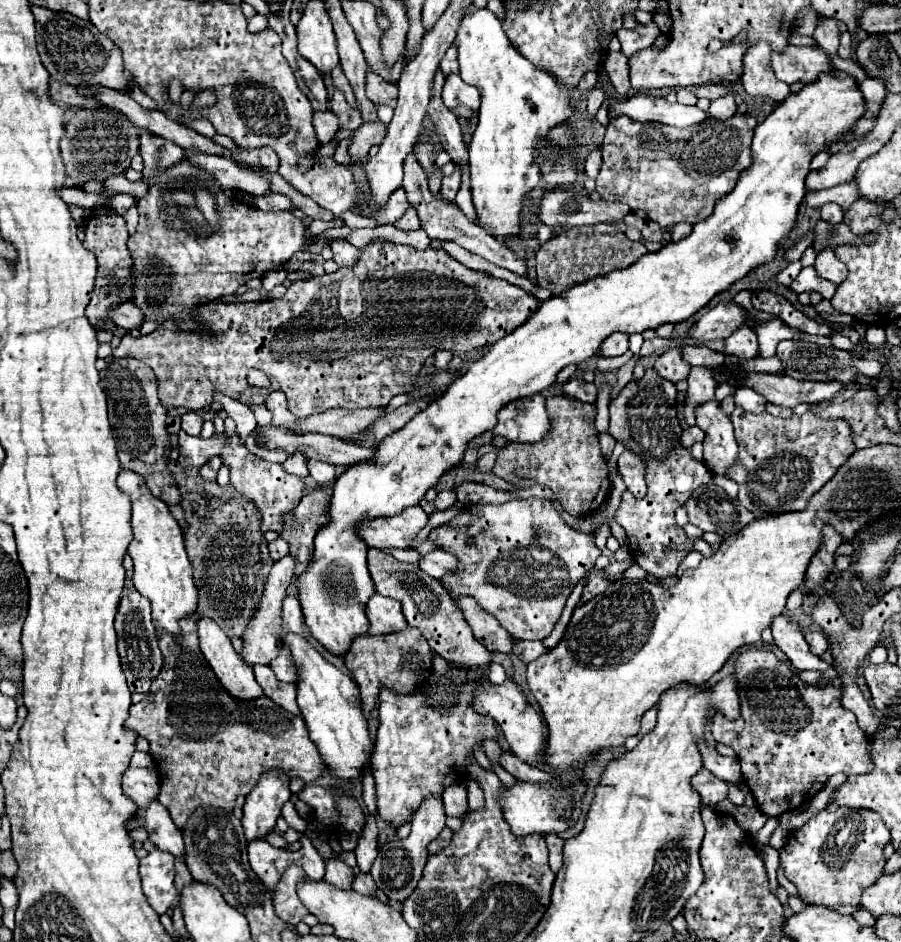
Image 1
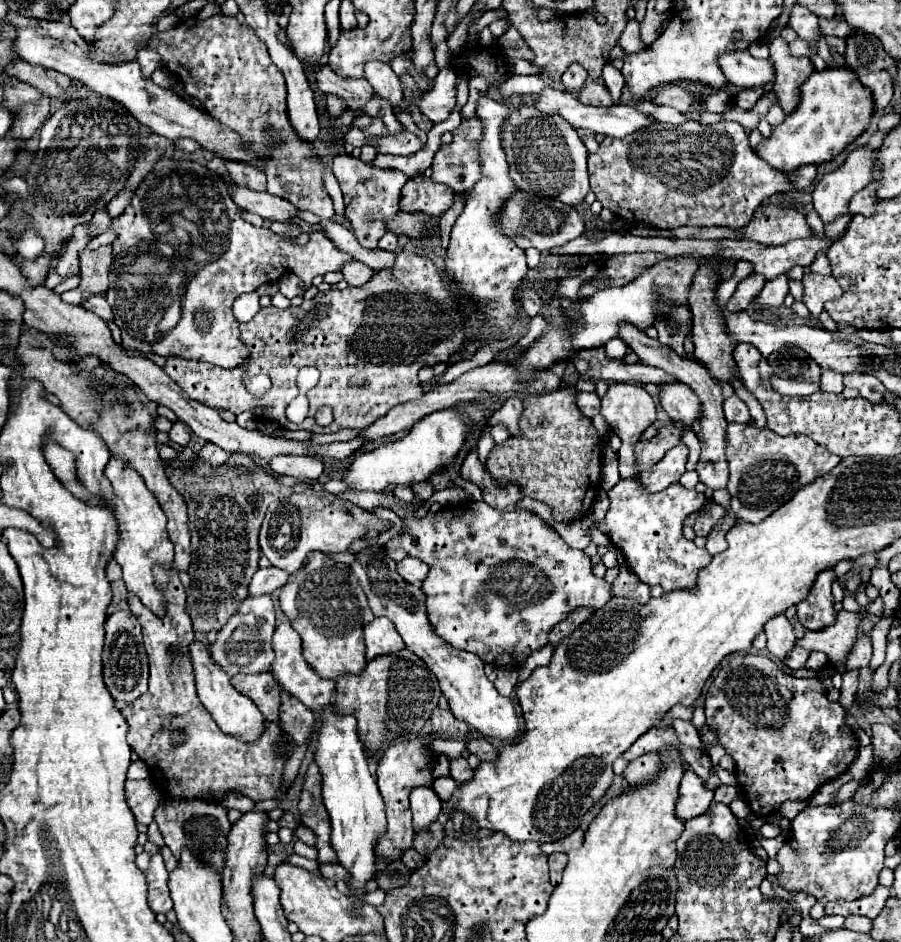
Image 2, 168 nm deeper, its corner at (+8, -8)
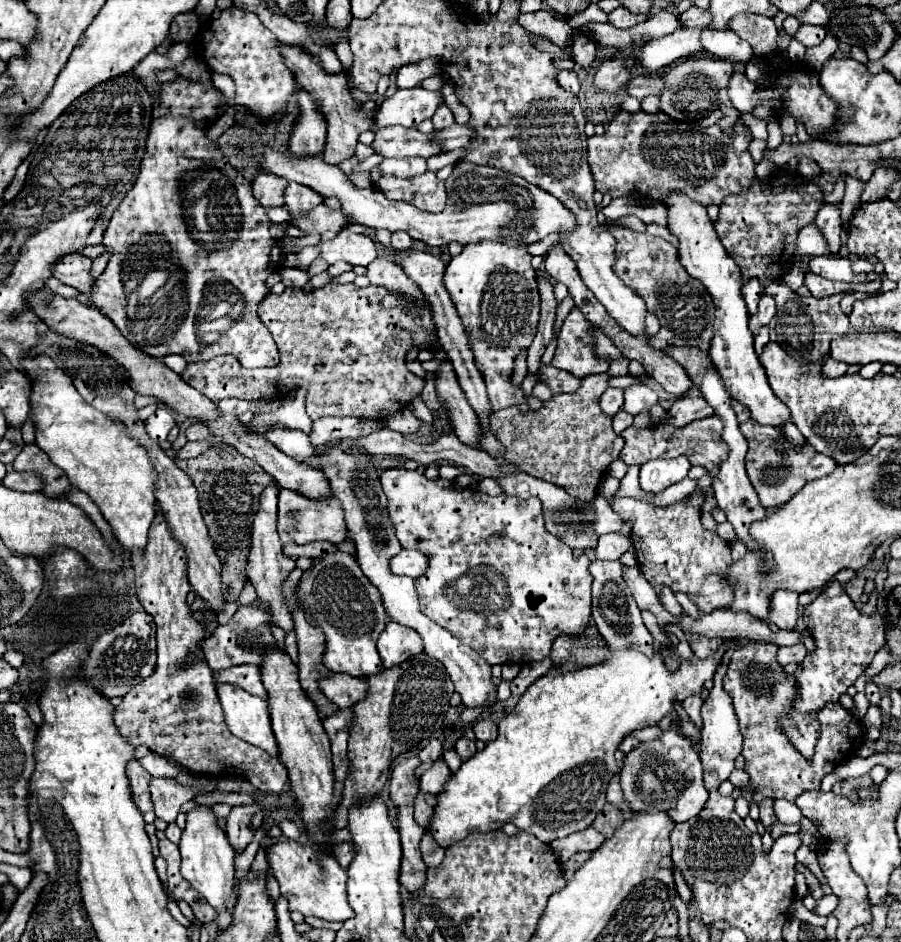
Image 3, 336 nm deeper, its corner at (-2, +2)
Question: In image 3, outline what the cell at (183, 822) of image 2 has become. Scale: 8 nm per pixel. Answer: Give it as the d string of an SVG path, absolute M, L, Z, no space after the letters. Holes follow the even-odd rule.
M152 778L150 794L152 794L156 816L162 818L164 822L174 822L176 814L180 812L180 806L190 802L192 796L196 796L198 792L166 778Z

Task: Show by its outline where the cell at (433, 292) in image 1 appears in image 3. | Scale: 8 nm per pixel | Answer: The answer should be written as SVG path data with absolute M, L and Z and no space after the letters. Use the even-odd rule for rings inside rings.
M332 282L324 288L304 292L302 288L288 286L280 296L268 294L266 300L258 306L260 320L266 324L270 334L276 340L280 352L280 364L270 370L246 370L238 364L234 356L216 356L208 362L188 364L182 378L192 388L208 396L212 402L224 398L242 398L242 400L272 400L272 394L286 396L296 388L306 388L306 412L312 420L322 416L354 416L354 418L372 418L386 420L390 414L402 410L408 402L420 396L424 380L412 374L406 368L406 352L412 342L420 348L428 348L436 342L436 330L432 324L430 304L408 304L400 296L384 292L380 286L358 288L356 284L338 284ZM316 364L322 364L322 370L316 370Z

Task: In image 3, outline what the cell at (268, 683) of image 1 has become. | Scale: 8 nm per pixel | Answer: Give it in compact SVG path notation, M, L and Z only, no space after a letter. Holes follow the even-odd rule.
M240 664L240 666L226 668L226 670L222 670L222 672L214 674L214 676L222 684L234 684L234 686L244 688L246 692L250 692L254 696L266 698L266 690L264 690L262 680L260 680L260 666Z

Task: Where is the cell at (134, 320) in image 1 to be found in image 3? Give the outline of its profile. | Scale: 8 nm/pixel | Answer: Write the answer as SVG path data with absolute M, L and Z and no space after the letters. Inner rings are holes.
M74 252L70 256L62 256L62 260L54 264L52 276L56 276L62 284L88 294L92 292L92 284L94 284L94 280L90 278L90 268L92 268L92 260L88 260L84 254Z

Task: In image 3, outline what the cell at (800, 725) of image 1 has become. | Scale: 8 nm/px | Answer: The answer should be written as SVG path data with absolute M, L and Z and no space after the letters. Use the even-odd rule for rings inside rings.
M748 642L736 648L728 664L728 674L724 678L724 690L734 700L734 712L744 736L744 770L750 776L750 784L754 788L752 798L756 804L760 804L764 798L784 798L788 802L794 802L802 792L818 790L822 778L836 766L844 764L864 740L862 726L848 710L844 710L840 704L826 704L818 712L822 734L816 744L816 754L812 760L802 758L802 754L788 742L778 726L778 720L782 720L792 708L796 688L794 676L788 676L776 662L776 644L772 642Z

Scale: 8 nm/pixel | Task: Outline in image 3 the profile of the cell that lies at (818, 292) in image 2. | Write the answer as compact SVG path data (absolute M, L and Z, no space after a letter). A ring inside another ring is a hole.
M808 272L806 274L806 288L810 290L810 294L814 298L824 298L824 296L832 296L832 294L852 292L854 290L854 284L848 284L848 282L832 282L832 280L826 280L826 278L818 276L818 274Z

